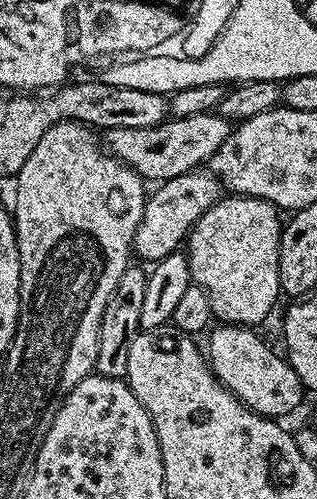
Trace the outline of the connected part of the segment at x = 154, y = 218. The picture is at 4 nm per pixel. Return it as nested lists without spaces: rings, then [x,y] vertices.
[[[195,170],[184,175],[178,175],[176,178],[163,181],[157,188],[159,189],[155,193],[153,191],[147,197],[144,214],[141,216],[140,224],[137,226],[136,234],[134,235],[134,246],[132,249],[133,255],[137,259],[139,257],[142,260],[146,260],[148,262],[142,262],[148,264],[158,263],[159,260],[163,260],[168,254],[177,251],[187,239],[195,222],[221,199],[224,192],[221,180],[208,170]]]

